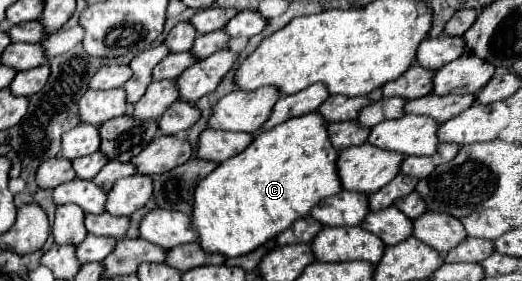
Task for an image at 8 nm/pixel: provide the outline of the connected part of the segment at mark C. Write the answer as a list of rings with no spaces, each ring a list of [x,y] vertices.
[[[306,113],[276,125],[270,131],[254,137],[248,149],[224,163],[220,163],[206,179],[202,179],[194,191],[192,203],[192,229],[198,233],[198,245],[206,253],[220,253],[224,257],[238,257],[274,239],[288,229],[296,219],[302,219],[324,197],[340,193],[340,181],[336,175],[336,149],[332,147],[326,125],[318,113]]]

